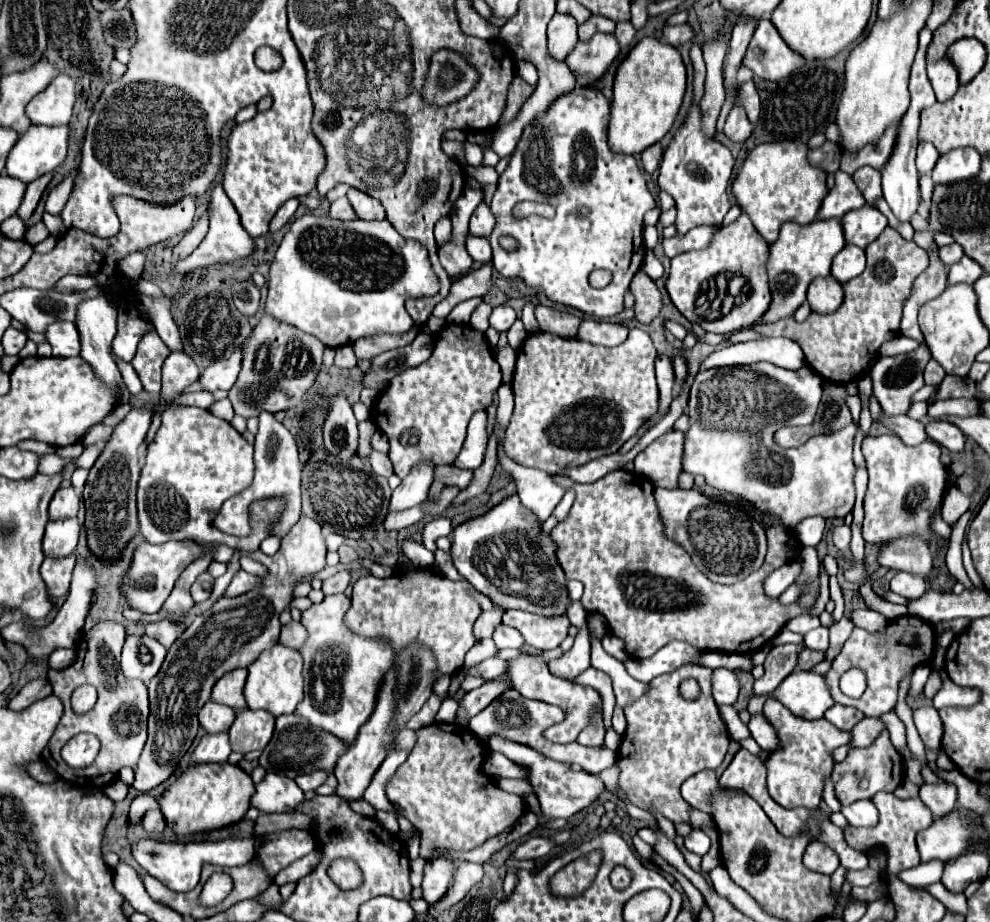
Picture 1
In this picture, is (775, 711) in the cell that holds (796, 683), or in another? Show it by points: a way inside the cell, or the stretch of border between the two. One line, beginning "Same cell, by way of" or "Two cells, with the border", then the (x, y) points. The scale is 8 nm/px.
Two cells, with the border (769, 698), (781, 702), (785, 708), (788, 708), (799, 718), (819, 720), (819, 718), (824, 717)

